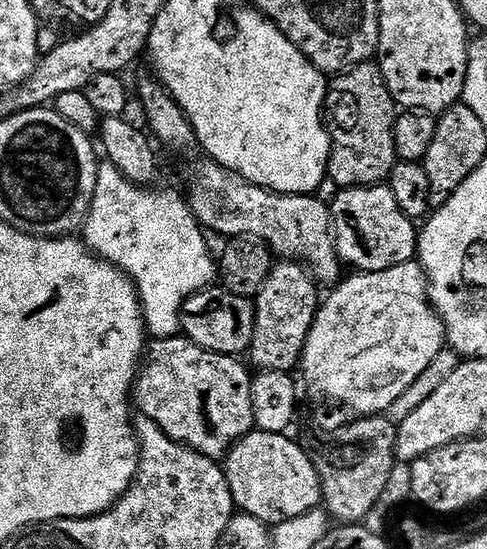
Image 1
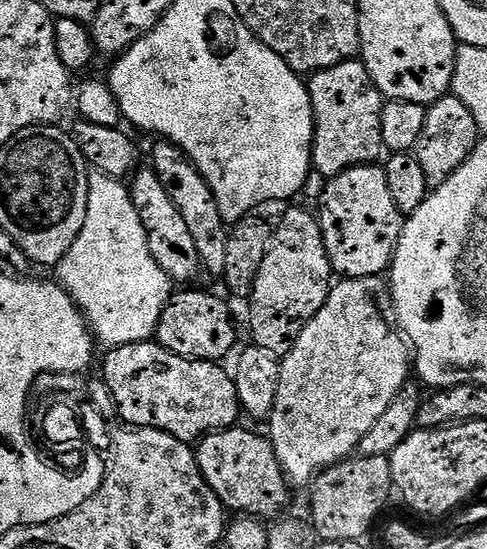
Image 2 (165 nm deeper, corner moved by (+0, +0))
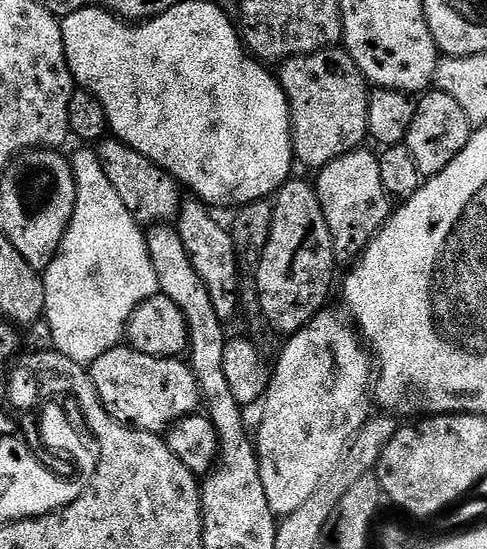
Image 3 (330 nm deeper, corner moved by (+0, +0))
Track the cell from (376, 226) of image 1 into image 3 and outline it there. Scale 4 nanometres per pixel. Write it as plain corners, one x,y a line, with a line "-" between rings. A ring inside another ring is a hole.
364,151
348,152
325,164
319,169
317,176
320,177
314,180
324,217
330,226
332,246
340,254
359,253
388,223
388,217
394,208
394,204
388,201
390,193
382,182
381,157

